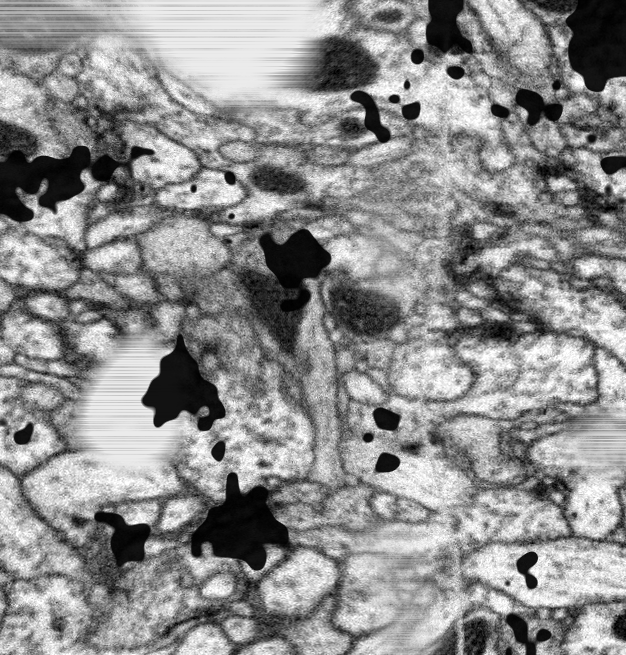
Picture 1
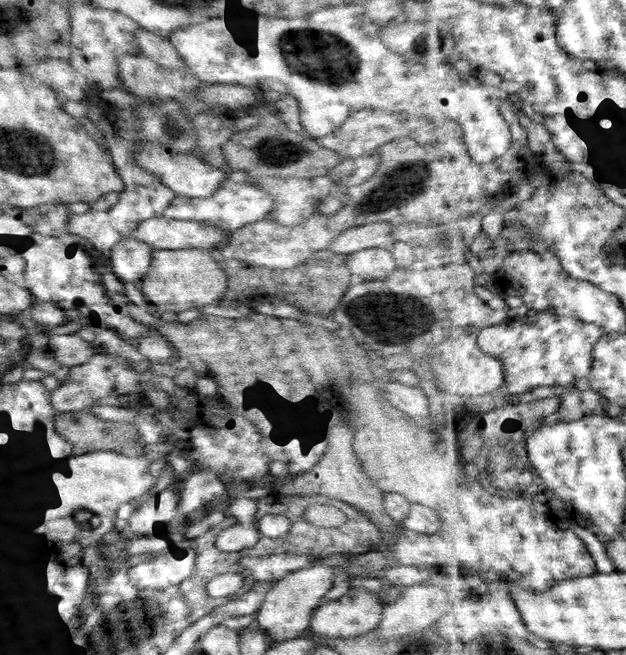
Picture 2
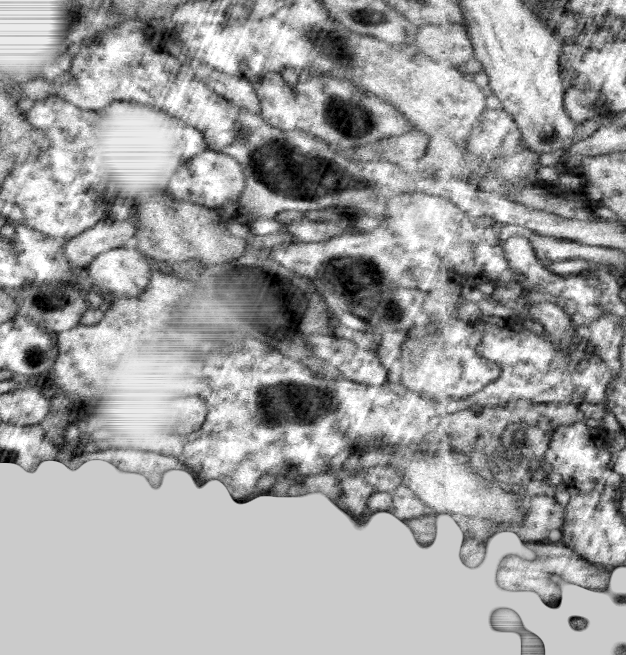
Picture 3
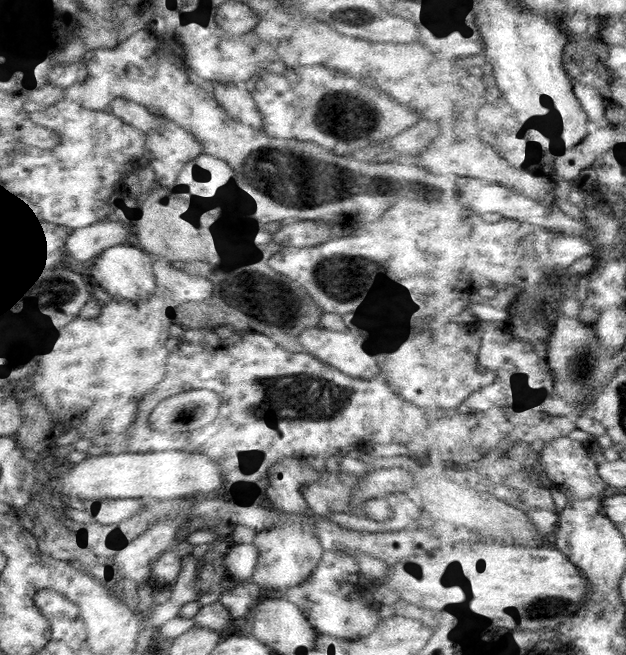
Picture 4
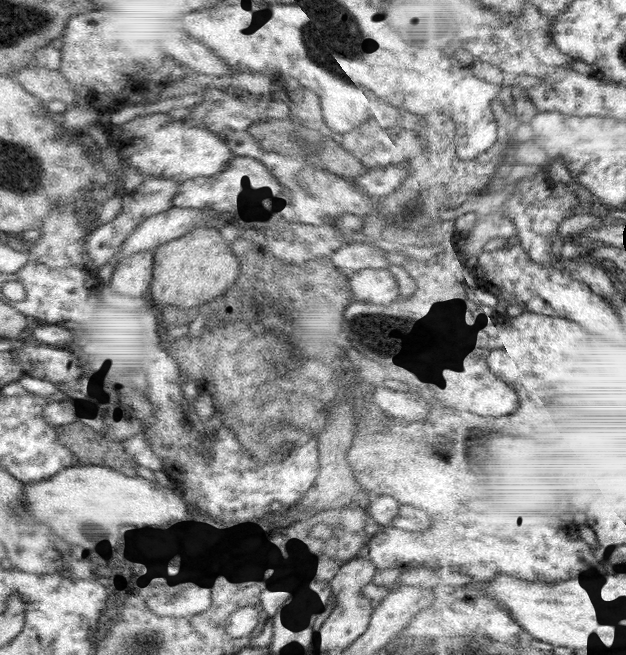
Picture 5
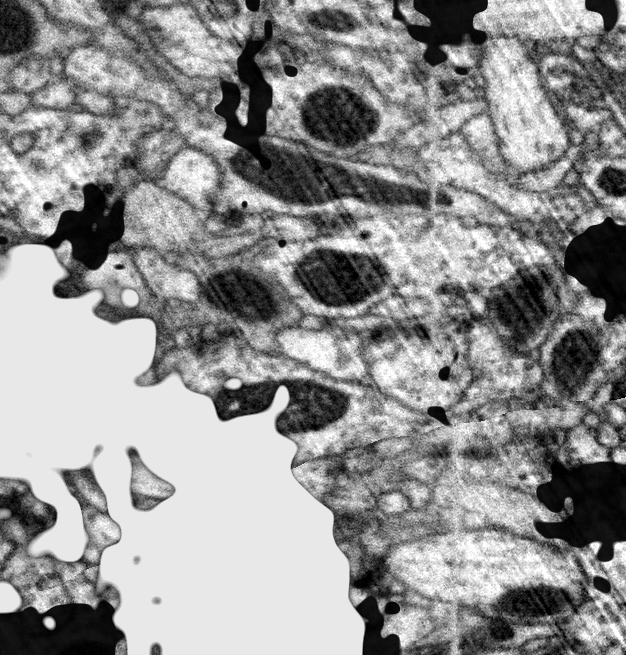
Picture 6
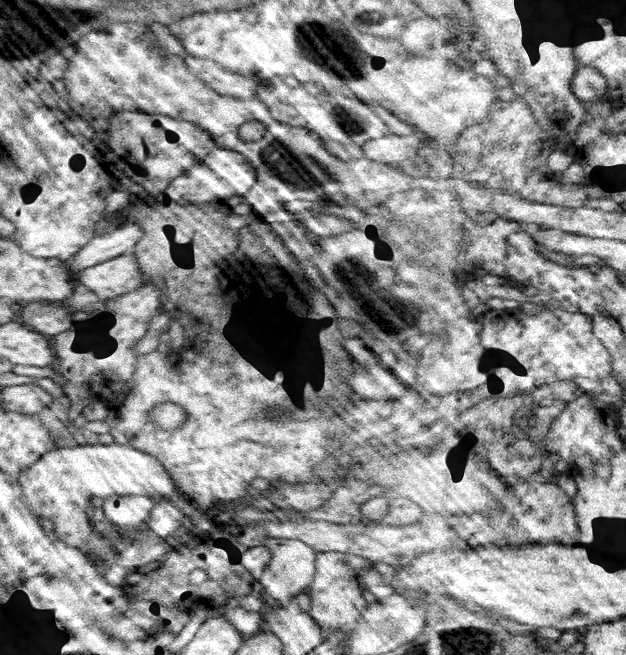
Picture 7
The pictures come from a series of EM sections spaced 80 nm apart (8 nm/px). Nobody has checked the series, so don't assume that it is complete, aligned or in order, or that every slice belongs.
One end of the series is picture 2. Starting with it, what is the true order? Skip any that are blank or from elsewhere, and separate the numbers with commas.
2, 5, 1, 7, 3, 4, 6

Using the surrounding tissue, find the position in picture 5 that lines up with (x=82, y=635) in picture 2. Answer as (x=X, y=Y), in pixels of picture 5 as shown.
(x=90, y=647)

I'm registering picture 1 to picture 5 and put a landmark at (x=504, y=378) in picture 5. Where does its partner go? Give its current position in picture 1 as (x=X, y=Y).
(x=468, y=361)

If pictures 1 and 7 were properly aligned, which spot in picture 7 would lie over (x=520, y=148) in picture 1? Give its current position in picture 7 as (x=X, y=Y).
(x=524, y=129)

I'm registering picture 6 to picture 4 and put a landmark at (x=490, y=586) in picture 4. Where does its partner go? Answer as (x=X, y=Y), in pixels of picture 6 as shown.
(x=500, y=576)

